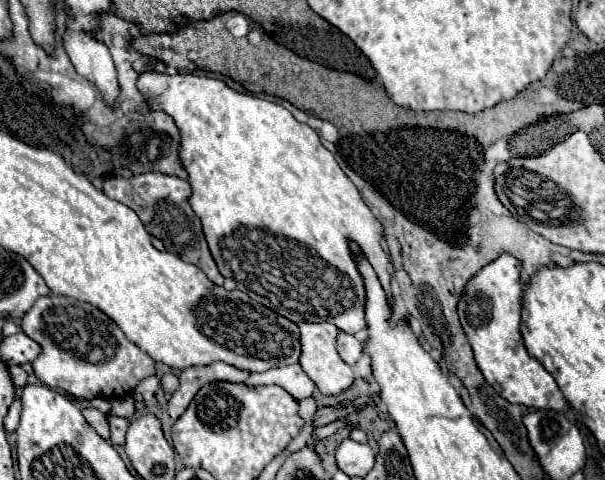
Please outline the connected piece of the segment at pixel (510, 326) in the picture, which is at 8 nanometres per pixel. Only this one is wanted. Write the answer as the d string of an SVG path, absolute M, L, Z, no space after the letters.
M502 253L494 261L484 265L466 283L464 293L458 301L458 317L472 345L476 363L496 393L500 393L508 403L526 405L530 409L568 411L570 405L562 397L562 391L558 389L554 377L536 357L528 353L522 339L520 313L524 289L520 281L520 267L522 261L510 253Z

